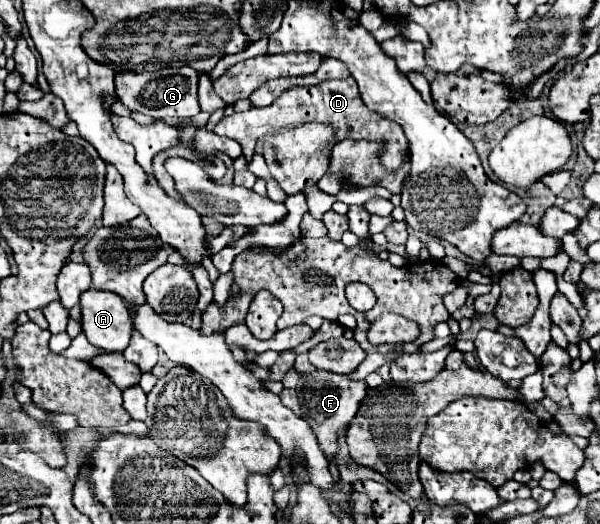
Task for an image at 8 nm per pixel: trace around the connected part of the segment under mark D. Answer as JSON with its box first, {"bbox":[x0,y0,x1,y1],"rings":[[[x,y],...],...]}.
{"bbox":[213,77,409,169],"rings":[[[353,77],[347,79],[327,79],[311,87],[291,87],[281,97],[275,99],[275,103],[259,109],[249,109],[243,113],[233,113],[233,115],[223,115],[217,125],[213,127],[213,133],[225,135],[225,137],[235,137],[239,145],[243,147],[243,155],[247,161],[251,161],[255,143],[261,135],[265,133],[275,133],[283,129],[293,129],[303,123],[323,123],[331,125],[335,133],[335,141],[345,141],[345,139],[367,139],[367,141],[383,141],[383,153],[379,153],[379,161],[383,161],[385,169],[399,169],[403,165],[409,145],[403,129],[379,113],[371,111],[363,99],[359,97],[359,89],[355,85]]]}

